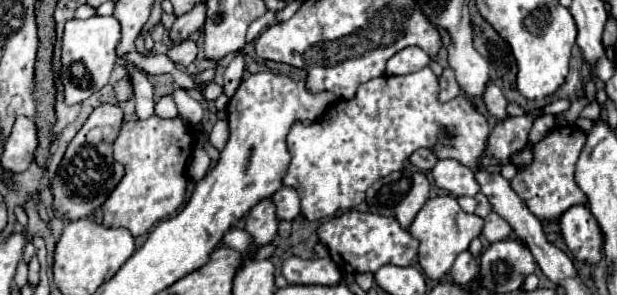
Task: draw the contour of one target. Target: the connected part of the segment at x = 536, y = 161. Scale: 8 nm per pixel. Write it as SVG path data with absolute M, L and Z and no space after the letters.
M576 125L556 127L542 141L530 145L530 151L534 155L532 163L516 165L518 173L510 181L512 189L536 217L556 221L568 207L586 203L586 195L582 193L582 189L578 189L574 181L574 165L578 163L584 145L586 145L586 133L582 133Z

